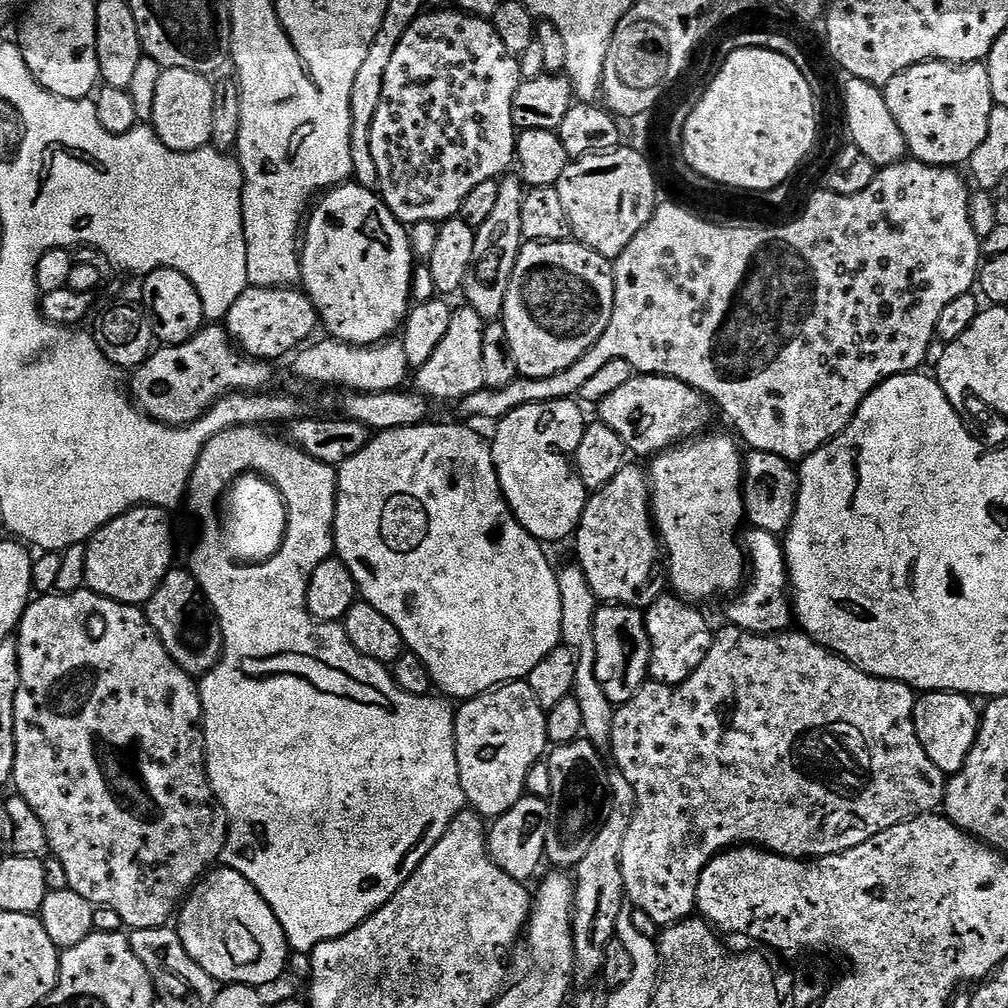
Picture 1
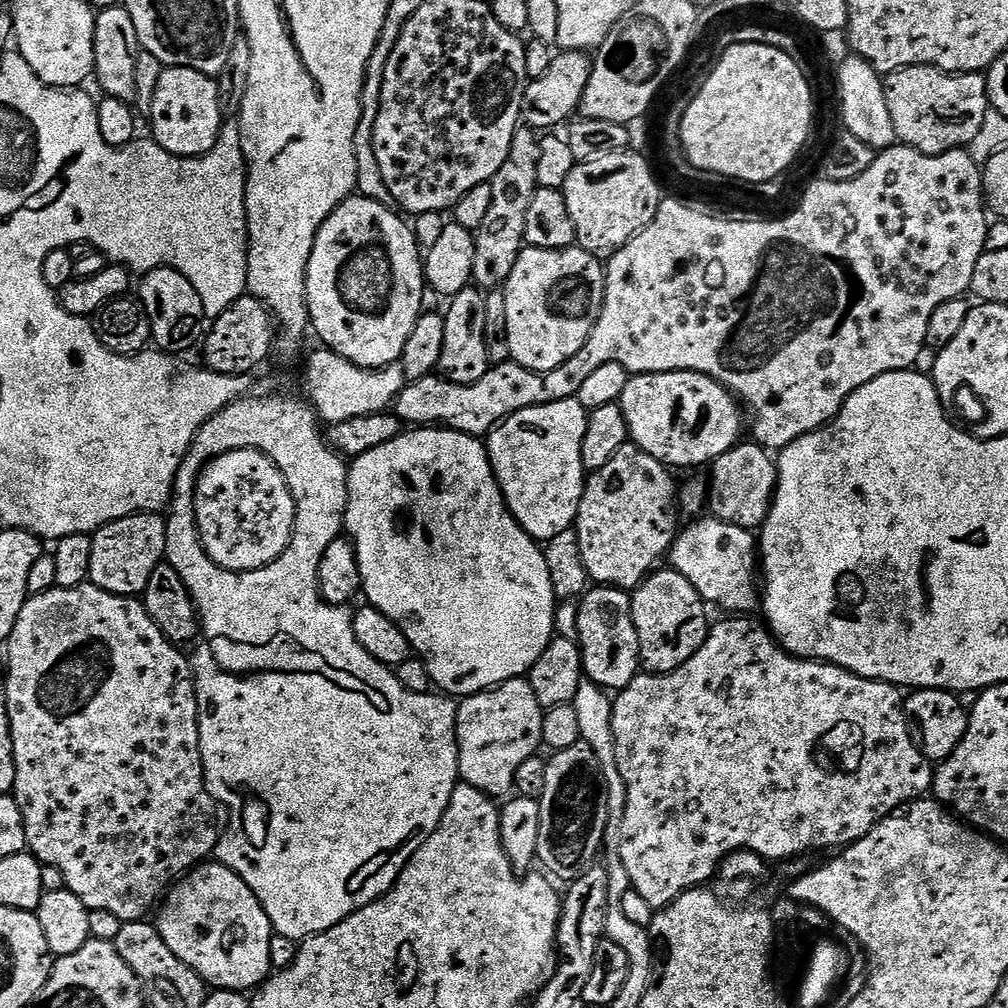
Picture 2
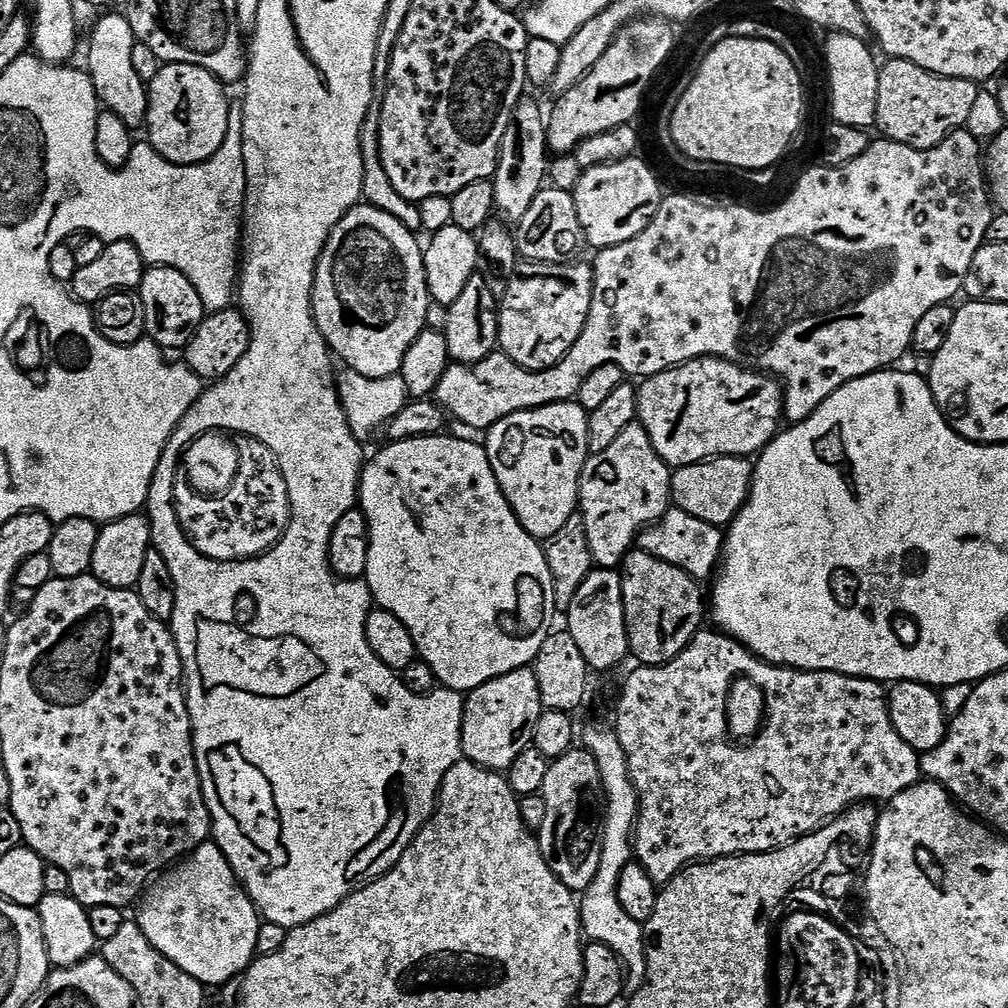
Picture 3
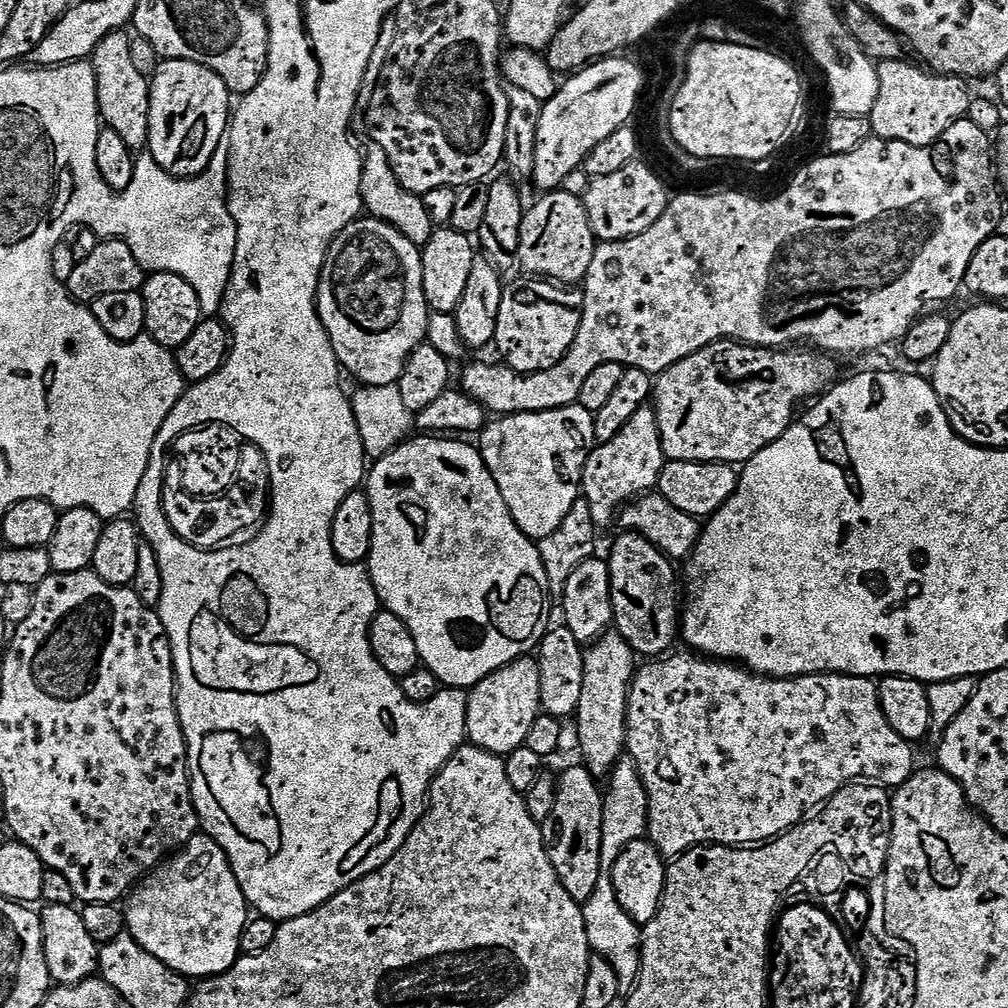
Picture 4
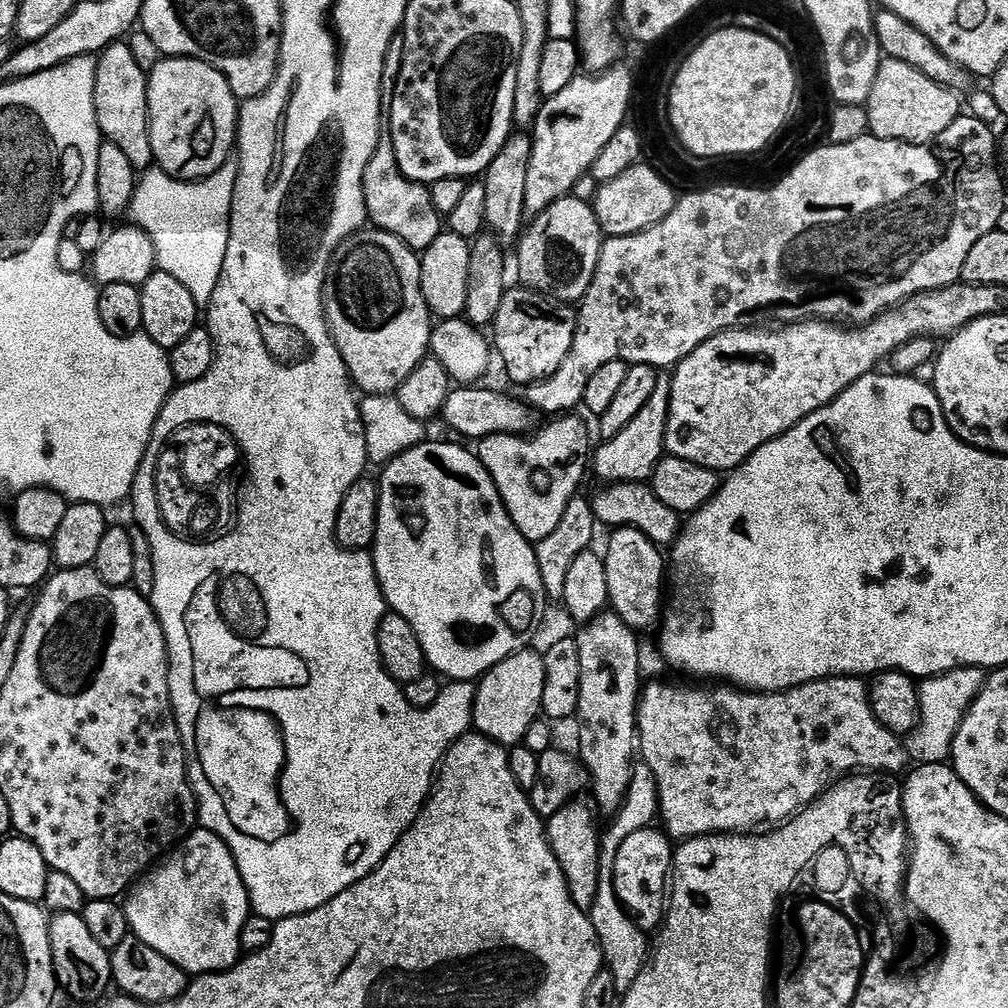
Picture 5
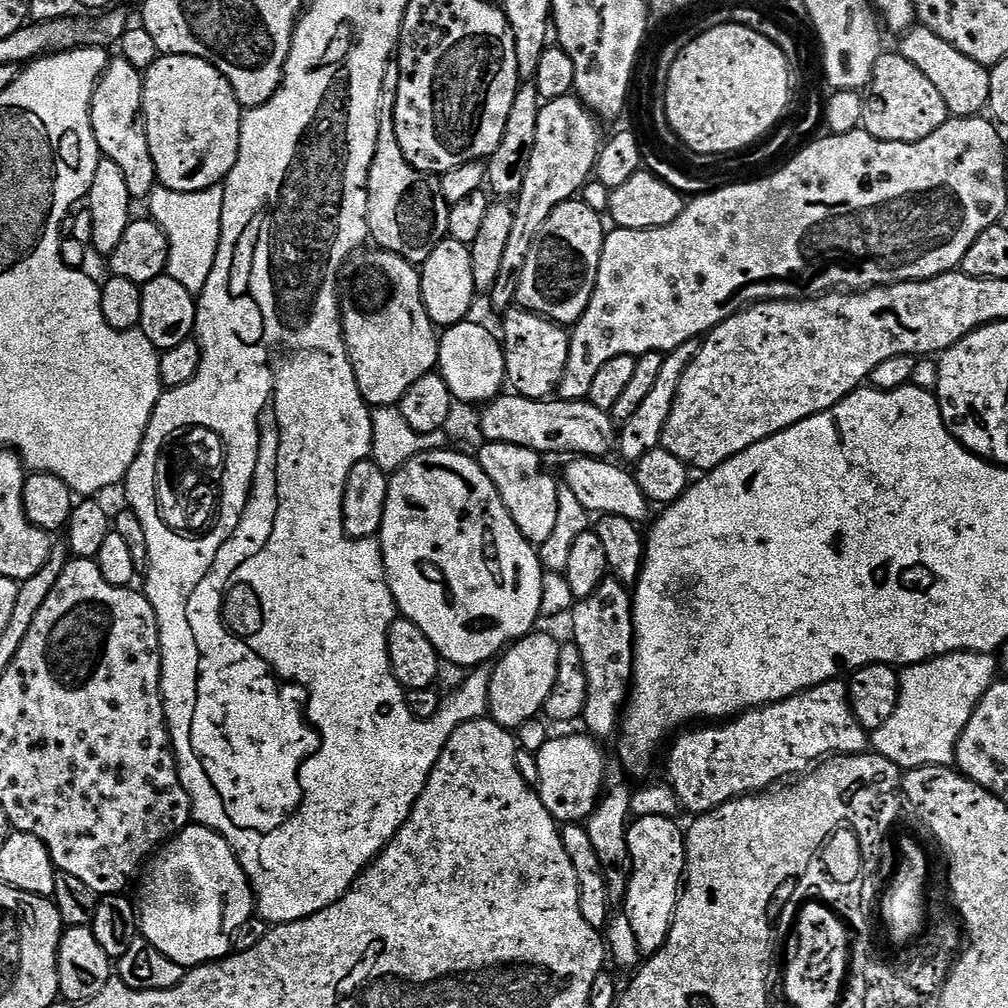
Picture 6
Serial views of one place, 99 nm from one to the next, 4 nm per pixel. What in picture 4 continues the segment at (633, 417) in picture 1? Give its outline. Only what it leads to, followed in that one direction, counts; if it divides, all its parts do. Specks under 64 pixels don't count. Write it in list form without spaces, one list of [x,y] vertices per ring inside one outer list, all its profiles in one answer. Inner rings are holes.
[[[715,340],[712,344],[706,345],[702,350],[682,358],[674,366],[659,373],[654,380],[654,407],[656,409],[656,421],[662,438],[662,450],[668,460],[685,460],[686,462],[706,462],[707,464],[730,464],[743,466],[747,464],[758,450],[770,446],[786,429],[791,426],[794,417],[797,415],[796,407],[803,400],[811,401],[819,397],[837,379],[837,361],[833,357],[819,350],[781,350],[779,348],[756,348],[752,344],[738,344],[735,340]]]

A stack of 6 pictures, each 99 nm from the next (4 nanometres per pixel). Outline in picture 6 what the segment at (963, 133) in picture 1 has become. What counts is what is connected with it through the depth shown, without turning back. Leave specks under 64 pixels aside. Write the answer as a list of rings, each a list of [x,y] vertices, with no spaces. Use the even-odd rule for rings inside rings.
[[[899,54],[880,55],[874,66],[870,91],[864,102],[863,131],[886,142],[917,144],[922,138],[934,134],[934,130],[941,128],[948,119],[950,119],[950,113],[946,102],[942,102],[942,94],[938,94],[934,82],[930,82],[930,78],[926,78],[926,74],[922,74],[922,70],[918,70],[918,66],[914,66],[914,62],[906,62],[906,58],[902,58]]]

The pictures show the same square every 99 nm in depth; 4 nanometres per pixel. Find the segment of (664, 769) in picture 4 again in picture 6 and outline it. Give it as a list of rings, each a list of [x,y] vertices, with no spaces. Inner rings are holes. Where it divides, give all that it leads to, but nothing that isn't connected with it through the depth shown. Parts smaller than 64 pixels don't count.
[[[837,678],[819,684],[817,688],[799,692],[797,696],[777,704],[753,708],[743,716],[737,716],[727,722],[716,722],[711,726],[696,726],[691,730],[681,731],[671,744],[666,783],[680,800],[680,807],[685,813],[688,811],[692,812],[691,814],[703,814],[713,812],[718,806],[737,800],[739,796],[760,794],[789,778],[799,777],[825,758],[859,756],[861,752],[869,751],[870,733],[862,727],[854,714],[852,703],[848,700],[847,683]]]

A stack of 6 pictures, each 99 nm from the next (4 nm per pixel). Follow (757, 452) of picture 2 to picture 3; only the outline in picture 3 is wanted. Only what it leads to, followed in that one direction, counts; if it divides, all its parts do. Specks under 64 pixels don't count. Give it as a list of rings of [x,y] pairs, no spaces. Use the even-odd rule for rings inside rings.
[[[716,456],[700,464],[687,464],[672,473],[672,503],[677,508],[717,526],[727,526],[743,510],[752,489],[751,459],[743,456]]]

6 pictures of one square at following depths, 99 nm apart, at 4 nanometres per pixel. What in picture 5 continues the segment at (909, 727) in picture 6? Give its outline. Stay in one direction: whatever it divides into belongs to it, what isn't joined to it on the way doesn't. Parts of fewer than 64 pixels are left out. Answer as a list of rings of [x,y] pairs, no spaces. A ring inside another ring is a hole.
[[[955,668],[940,676],[925,679],[919,685],[919,719],[906,736],[906,752],[916,759],[917,765],[942,764],[952,755],[952,743],[964,721],[968,707],[976,701],[976,696],[984,689],[986,672],[983,668]]]

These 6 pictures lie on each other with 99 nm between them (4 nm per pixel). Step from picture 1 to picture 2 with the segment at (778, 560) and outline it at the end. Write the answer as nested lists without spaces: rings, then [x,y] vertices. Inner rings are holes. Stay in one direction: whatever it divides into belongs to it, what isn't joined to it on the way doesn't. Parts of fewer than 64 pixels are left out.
[[[707,518],[692,524],[677,535],[666,557],[670,568],[685,576],[701,598],[709,605],[717,604],[728,614],[748,614],[758,604],[758,540],[749,529],[728,524],[724,520]]]

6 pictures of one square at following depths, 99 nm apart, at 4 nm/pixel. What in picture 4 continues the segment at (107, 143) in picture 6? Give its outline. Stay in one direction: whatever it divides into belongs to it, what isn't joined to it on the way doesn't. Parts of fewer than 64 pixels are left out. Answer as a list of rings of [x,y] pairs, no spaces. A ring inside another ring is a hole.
[[[127,31],[110,34],[98,42],[90,63],[96,75],[96,101],[103,127],[114,130],[114,134],[120,135],[126,141],[126,146],[133,150],[144,150],[148,147],[150,130],[150,80],[138,74],[137,68],[133,67],[130,46],[131,39]]]

